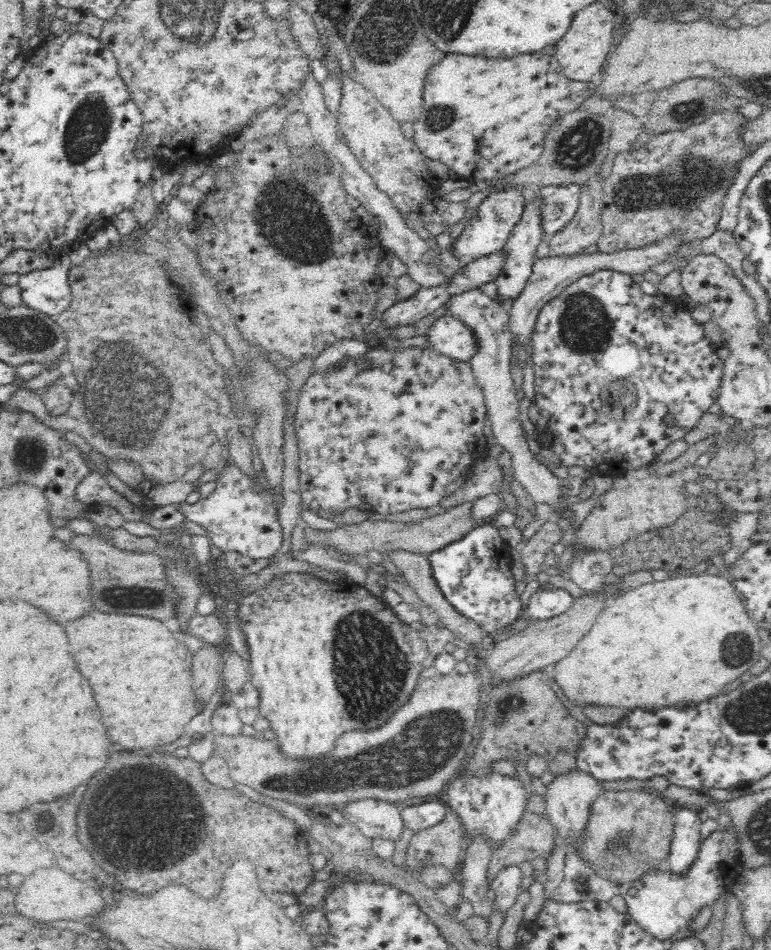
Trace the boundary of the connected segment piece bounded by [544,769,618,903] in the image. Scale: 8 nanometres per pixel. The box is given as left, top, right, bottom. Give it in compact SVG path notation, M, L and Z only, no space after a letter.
M568 770L560 776L552 778L552 782L546 786L546 814L548 819L556 827L556 848L552 855L546 858L548 862L545 874L546 898L558 902L580 902L580 901L604 901L609 900L618 893L617 887L600 878L589 868L588 864L579 862L576 843L580 830L586 824L589 807L602 791L601 781L594 775L578 770Z

